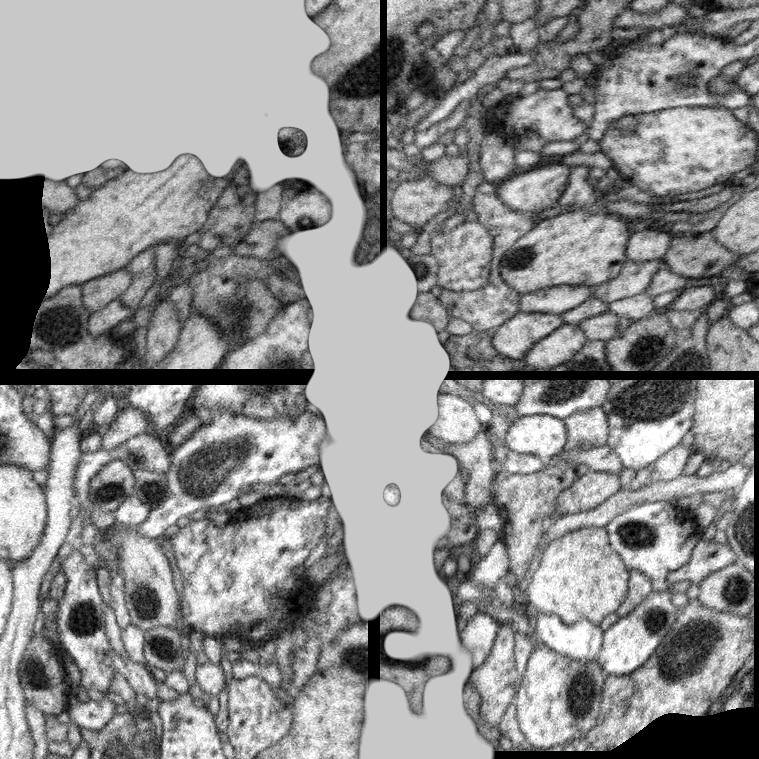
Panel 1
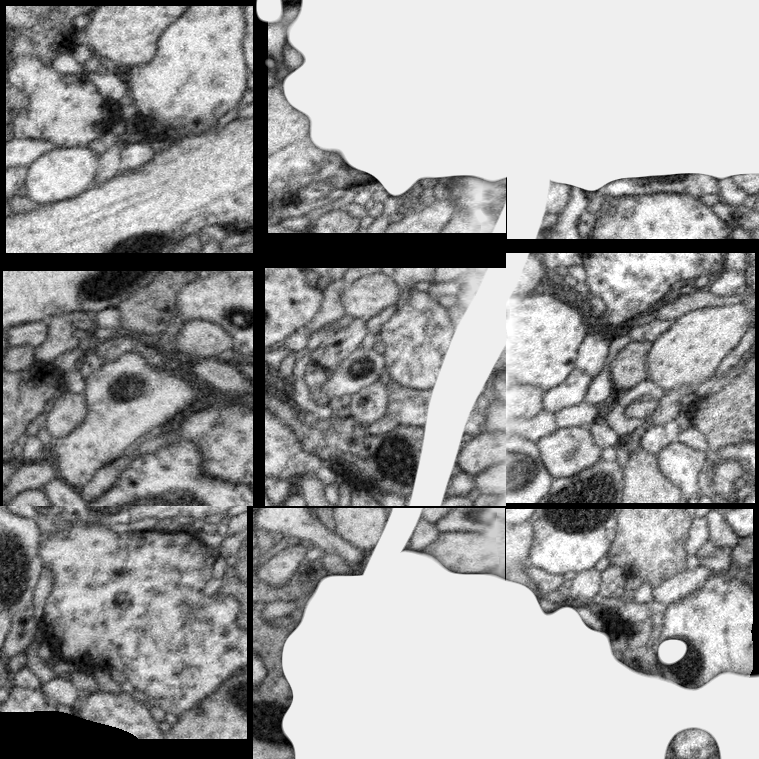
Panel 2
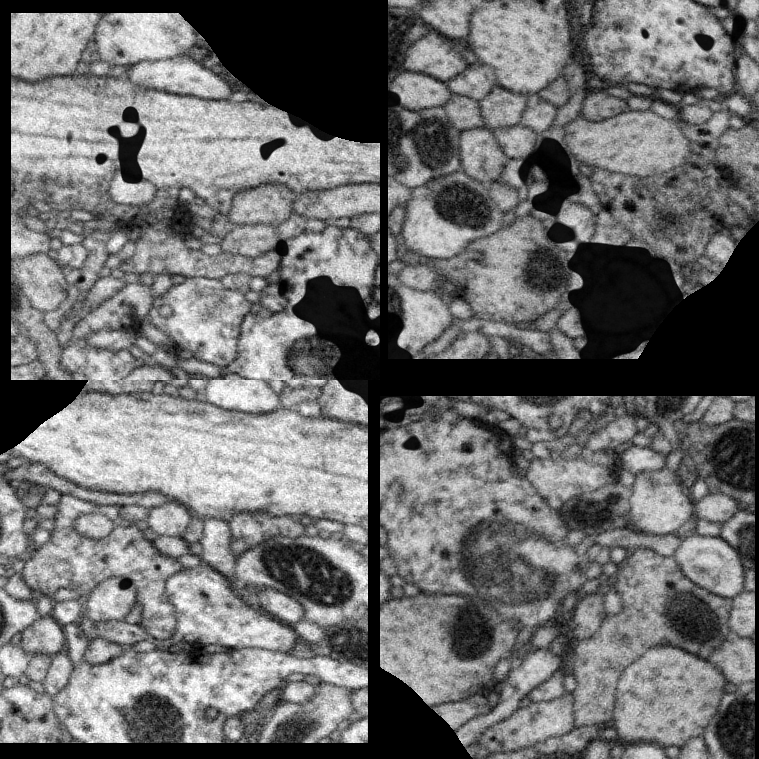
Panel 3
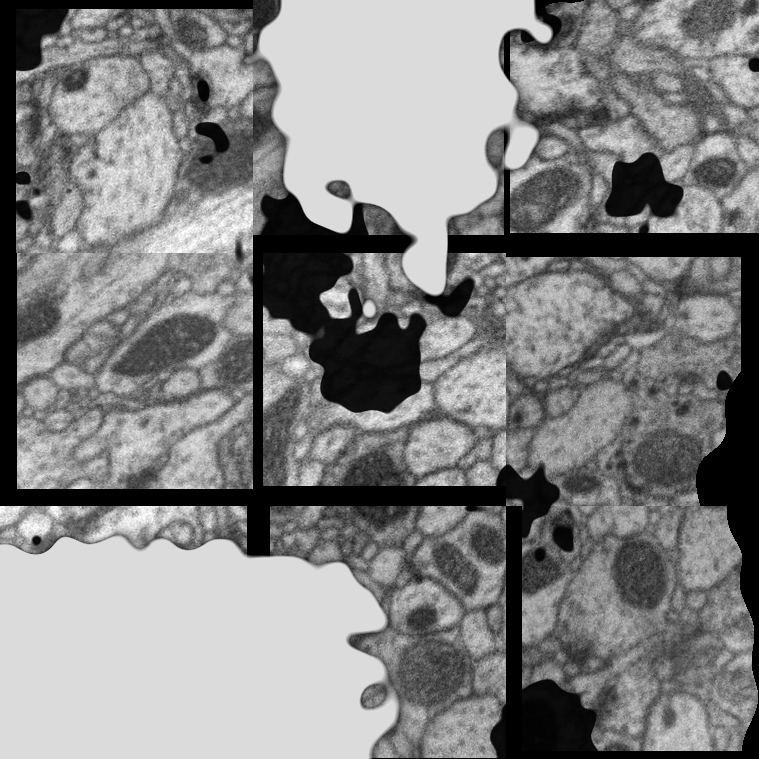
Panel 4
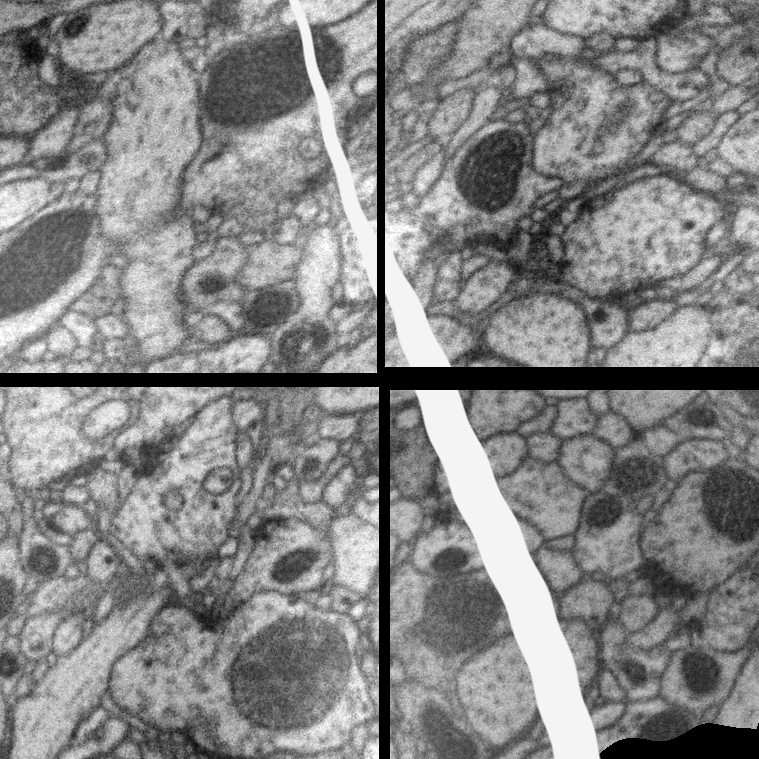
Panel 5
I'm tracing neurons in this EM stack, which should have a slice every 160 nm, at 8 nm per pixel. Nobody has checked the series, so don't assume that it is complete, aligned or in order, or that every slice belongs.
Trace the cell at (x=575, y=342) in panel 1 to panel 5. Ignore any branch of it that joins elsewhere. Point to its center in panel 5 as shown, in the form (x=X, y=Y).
(x=500, y=455)

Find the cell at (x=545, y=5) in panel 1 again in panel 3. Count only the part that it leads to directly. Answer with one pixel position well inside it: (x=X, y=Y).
(x=249, y=241)

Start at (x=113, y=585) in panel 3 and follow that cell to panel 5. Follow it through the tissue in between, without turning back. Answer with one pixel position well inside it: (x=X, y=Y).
(x=102, y=485)

